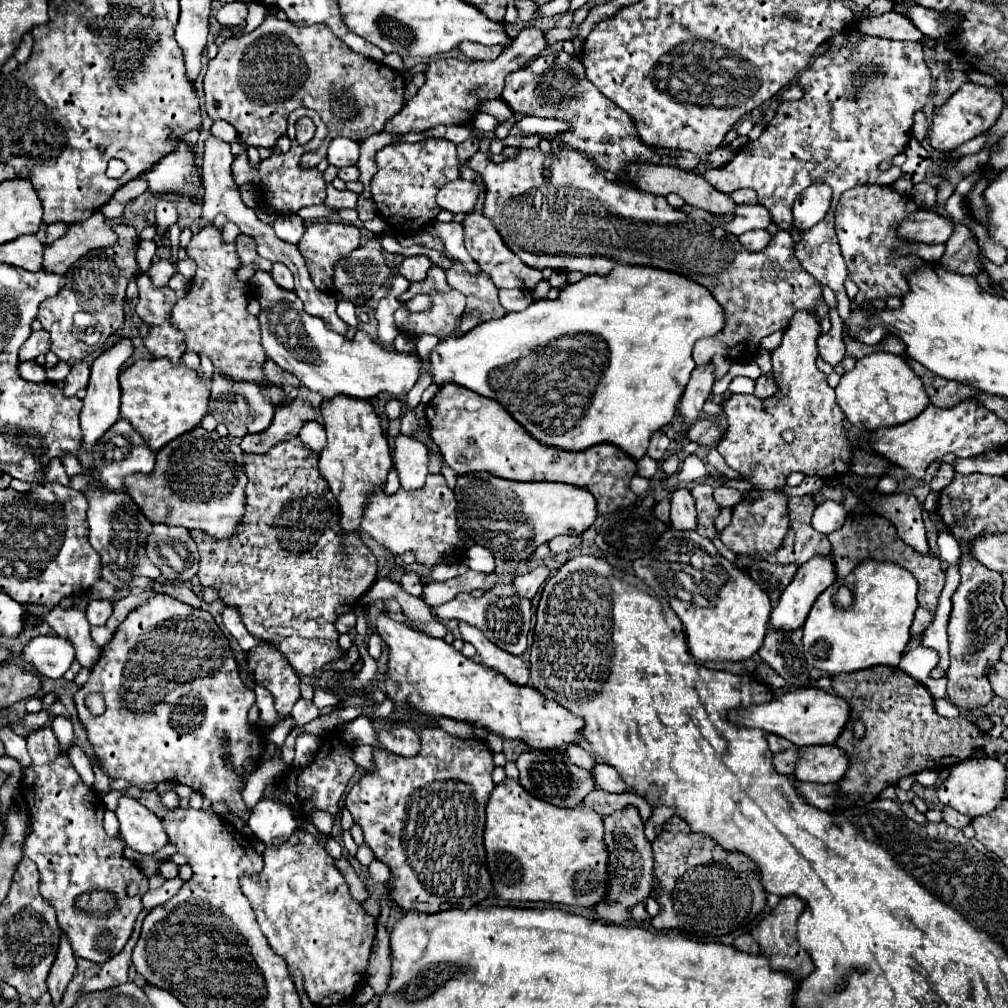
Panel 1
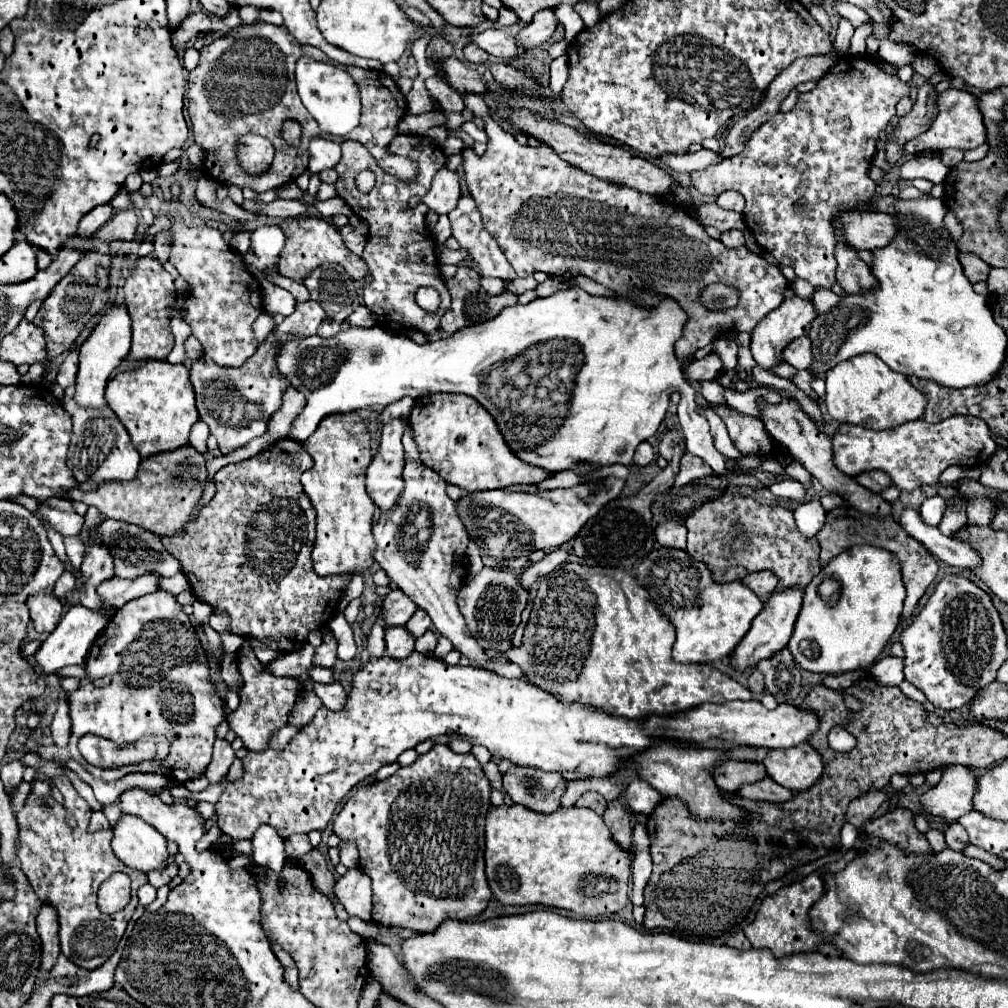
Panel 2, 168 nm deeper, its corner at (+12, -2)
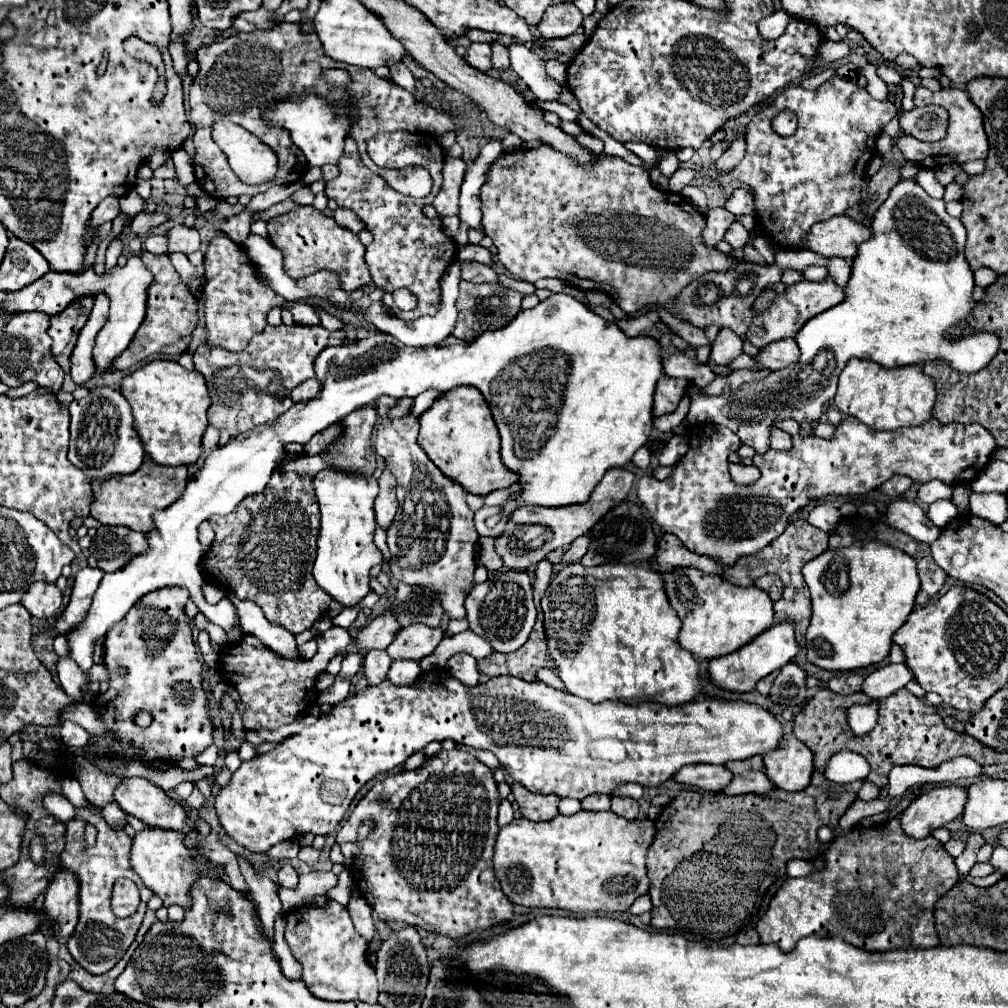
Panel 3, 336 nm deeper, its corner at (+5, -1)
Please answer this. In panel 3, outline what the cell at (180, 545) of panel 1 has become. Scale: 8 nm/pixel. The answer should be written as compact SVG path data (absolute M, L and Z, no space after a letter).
M100 525L90 545L92 555L98 559L98 567L106 573L114 573L128 565L128 559L148 551L148 539L140 531L130 531L128 527L108 527Z

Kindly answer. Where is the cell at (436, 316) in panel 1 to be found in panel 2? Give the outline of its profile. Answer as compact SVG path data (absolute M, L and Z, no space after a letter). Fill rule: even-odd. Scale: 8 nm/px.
M397 134L391 140L391 144L387 146L387 150L391 154L399 154L399 156L407 156L411 160L417 160L417 164L419 164L417 180L413 184L401 184L397 178L393 178L377 168L377 162L373 162L373 158L369 156L365 146L345 140L341 144L341 148L343 148L343 156L335 168L339 174L339 178L335 182L337 196L343 198L351 206L351 210L361 220L365 220L369 226L369 238L367 238L367 246L363 252L363 260L369 266L371 282L369 282L367 290L363 292L363 302L377 316L377 320L379 320L377 324L385 330L393 330L393 332L419 330L419 332L431 334L439 328L439 320L441 320L443 312L449 308L451 296L449 296L447 286L445 286L441 272L439 272L439 262L435 256L435 242L427 240L429 232L425 226L425 214L429 208L423 202L417 202L415 206L409 206L409 202L413 198L421 200L429 192L433 176L445 164L445 154L427 136ZM357 170L371 170L377 176L375 188L365 196L361 192L357 192L357 188L355 188ZM377 244L381 246L379 250L377 250ZM385 244L387 244L387 248L385 248ZM421 286L433 286L441 294L441 304L439 304L437 312L429 314L417 306L415 292Z

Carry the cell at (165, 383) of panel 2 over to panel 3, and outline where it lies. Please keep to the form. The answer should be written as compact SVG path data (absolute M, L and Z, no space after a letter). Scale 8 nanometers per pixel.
M154 359L126 375L120 383L120 391L132 407L134 429L154 463L194 465L198 461L202 453L202 435L208 427L206 411L210 407L206 381L198 371L188 371L176 361Z

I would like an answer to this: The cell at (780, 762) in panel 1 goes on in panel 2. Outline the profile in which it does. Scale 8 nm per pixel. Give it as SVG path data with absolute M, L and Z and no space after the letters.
M735 760L719 762L717 768L713 770L715 784L725 792L735 792L741 784L751 784L765 776L767 772L763 764L749 764L749 762L735 762Z

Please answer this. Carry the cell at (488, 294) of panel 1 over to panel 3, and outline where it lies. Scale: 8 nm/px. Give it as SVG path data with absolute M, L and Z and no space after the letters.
M462 281L462 283L460 283L460 295L458 295L458 301L456 301L458 321L456 321L456 325L454 325L454 337L462 339L462 341L472 341L472 339L478 337L482 331L504 327L504 325L520 311L522 293L508 291L508 293L506 293L506 303L508 303L508 305L506 305L506 303L502 303L499 296L493 296L497 294L501 288L501 285L491 283L484 283L479 286L476 285L476 283L468 283L468 281Z

